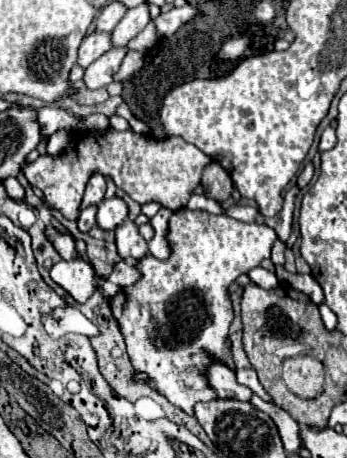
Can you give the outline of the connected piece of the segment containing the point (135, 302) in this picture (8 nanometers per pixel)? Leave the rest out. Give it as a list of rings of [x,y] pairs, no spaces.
[[[180,208],[170,218],[166,238],[172,248],[168,260],[160,262],[148,254],[136,264],[142,278],[126,288],[128,302],[118,324],[134,370],[146,372],[160,394],[192,414],[196,402],[218,398],[202,376],[212,356],[222,358],[234,370],[228,340],[234,314],[228,286],[240,274],[270,258],[276,232],[266,224],[244,224],[228,216]]]

